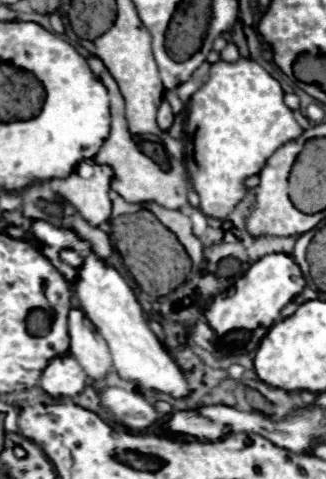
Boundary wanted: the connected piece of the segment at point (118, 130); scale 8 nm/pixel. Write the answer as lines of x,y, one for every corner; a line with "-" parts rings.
103,82
105,88
109,90
111,96
111,134
101,146
99,154
95,156
97,164
107,164
113,170
113,180
111,180
111,190
115,190
123,200
131,204
139,202
157,202
165,208
171,210
181,210
187,204
187,184
185,184
185,172
171,168
169,172
161,170
149,156
141,154
135,138
127,130
127,120
125,120
125,106
123,106
123,96
117,88
117,82

